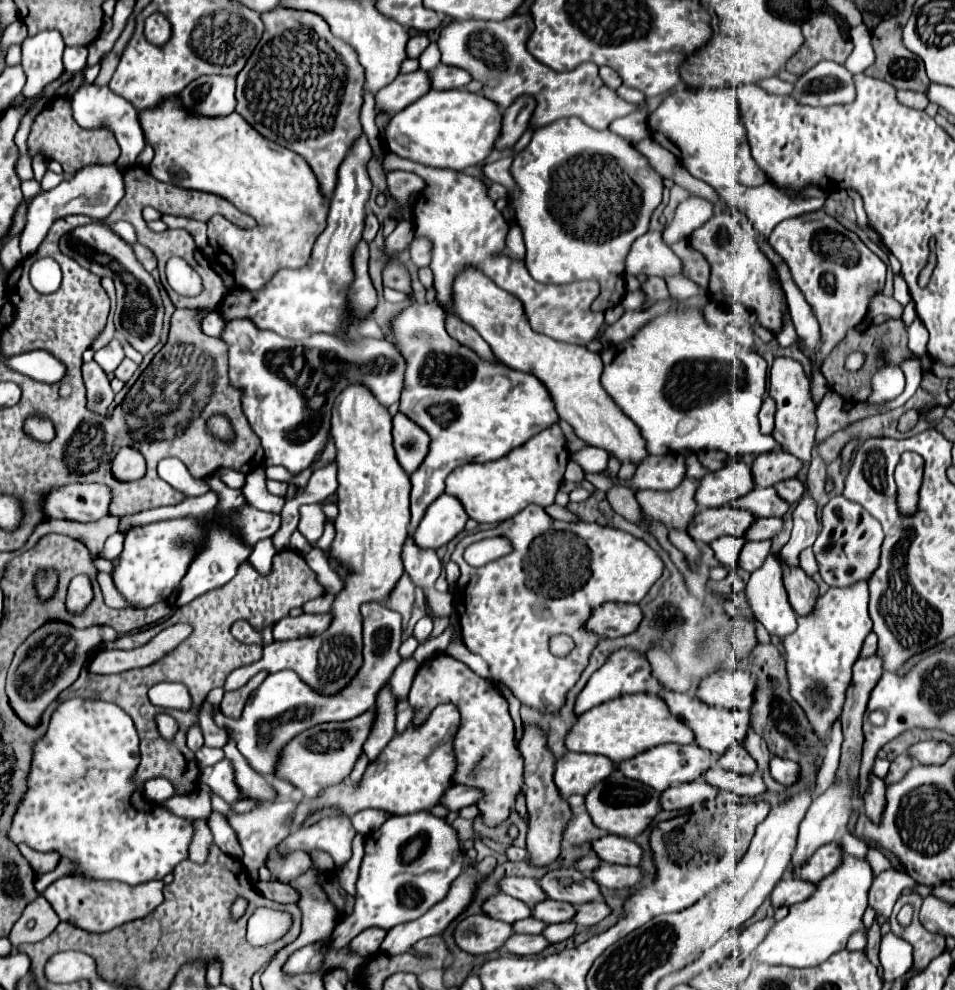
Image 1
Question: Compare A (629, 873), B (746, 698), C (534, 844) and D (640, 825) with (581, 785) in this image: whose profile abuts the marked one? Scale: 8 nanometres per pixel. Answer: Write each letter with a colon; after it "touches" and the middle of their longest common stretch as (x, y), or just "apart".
A: apart
B: apart
C: touches (555, 783)
D: touches (599, 782)

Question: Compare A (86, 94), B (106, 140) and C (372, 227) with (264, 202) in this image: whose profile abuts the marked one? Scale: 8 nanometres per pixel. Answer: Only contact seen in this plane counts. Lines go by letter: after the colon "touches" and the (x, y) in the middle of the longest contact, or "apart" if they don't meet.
A: touches (141, 128)
B: apart
C: apart

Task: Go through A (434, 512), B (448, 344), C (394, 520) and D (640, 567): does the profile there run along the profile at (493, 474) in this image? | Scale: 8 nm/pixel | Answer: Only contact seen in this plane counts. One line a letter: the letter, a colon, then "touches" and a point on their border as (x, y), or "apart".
A: touches (461, 504)
B: touches (500, 457)
C: apart
D: touches (515, 514)

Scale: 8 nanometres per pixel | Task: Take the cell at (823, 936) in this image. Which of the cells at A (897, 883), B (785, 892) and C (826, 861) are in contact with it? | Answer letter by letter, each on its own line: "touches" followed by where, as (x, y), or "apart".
A: touches (867, 890)
B: touches (806, 899)
C: touches (833, 870)

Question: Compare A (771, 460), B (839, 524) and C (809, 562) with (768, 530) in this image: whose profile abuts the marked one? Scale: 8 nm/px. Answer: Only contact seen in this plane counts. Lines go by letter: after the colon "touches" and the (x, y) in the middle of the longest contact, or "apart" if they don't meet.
A: apart
B: apart
C: apart

